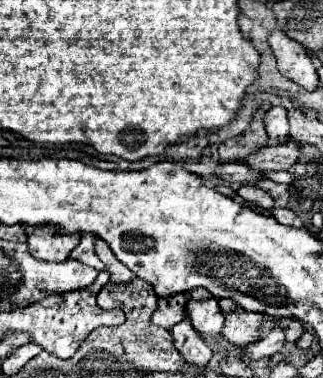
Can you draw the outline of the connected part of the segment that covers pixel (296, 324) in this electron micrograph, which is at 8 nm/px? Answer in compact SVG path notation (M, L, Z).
M279 318L277 320L277 326L279 328L283 328L285 330L285 340L289 342L295 342L297 338L299 338L299 334L303 334L303 324L299 322L299 320L295 320L295 318Z

